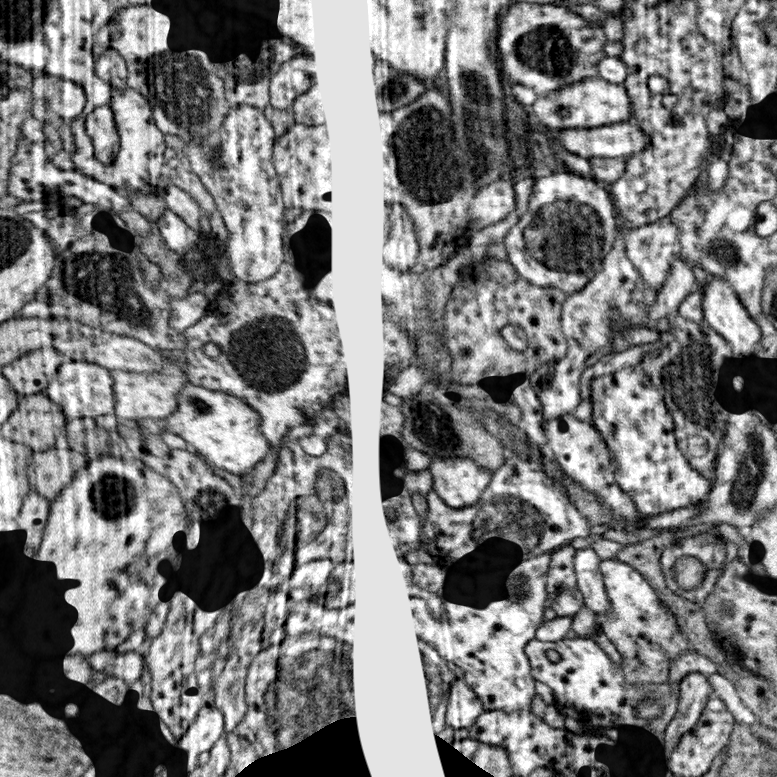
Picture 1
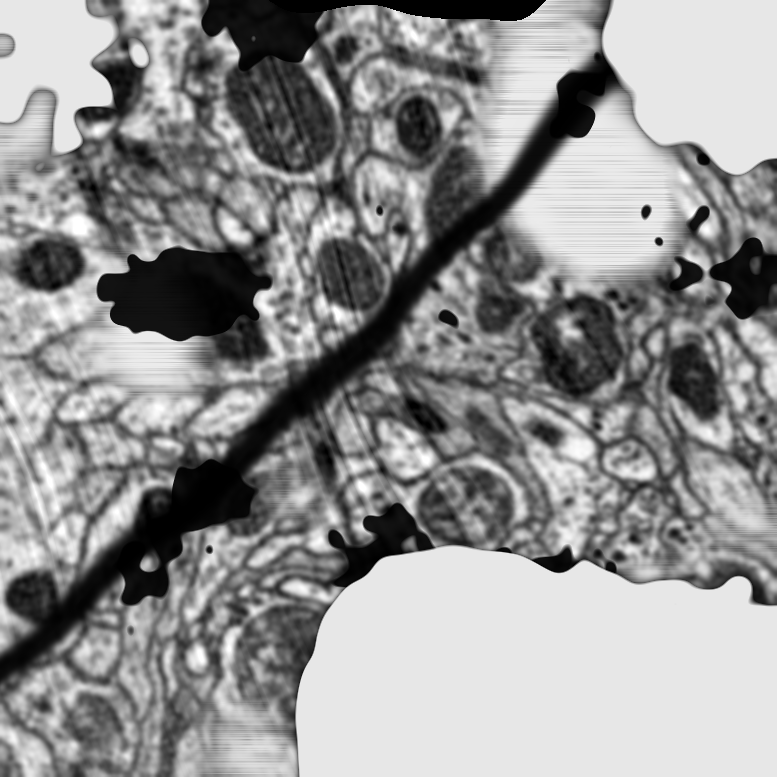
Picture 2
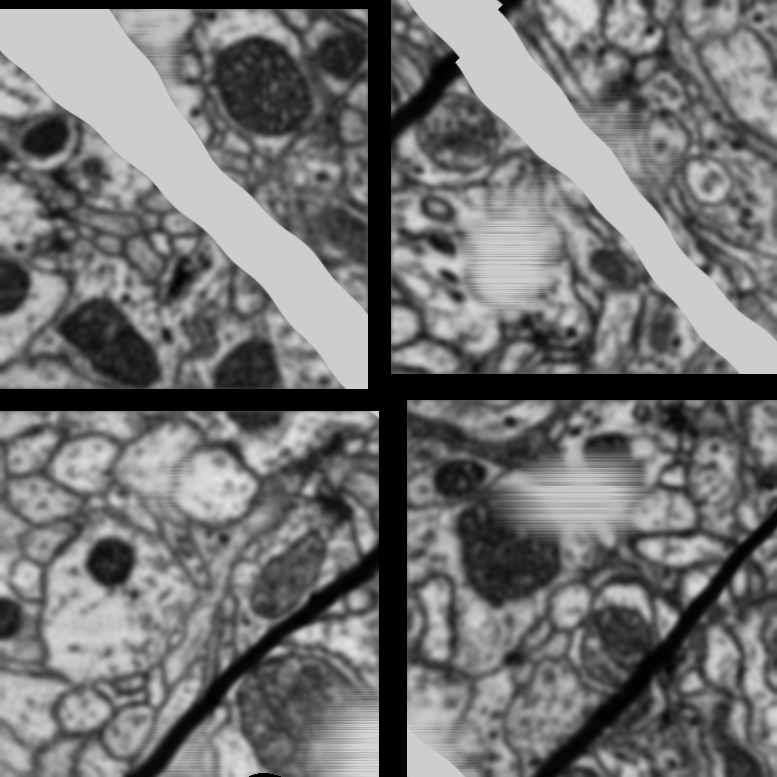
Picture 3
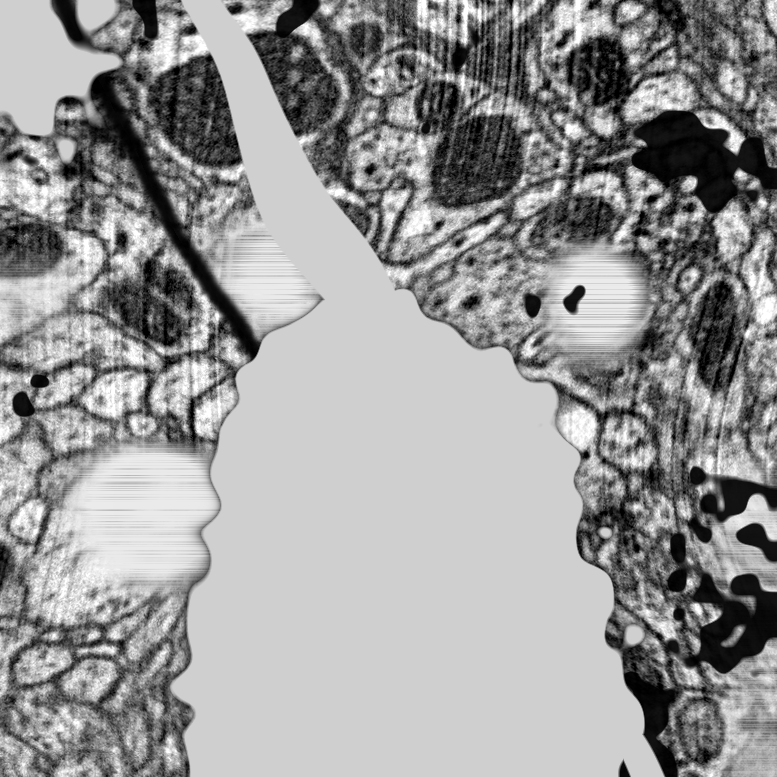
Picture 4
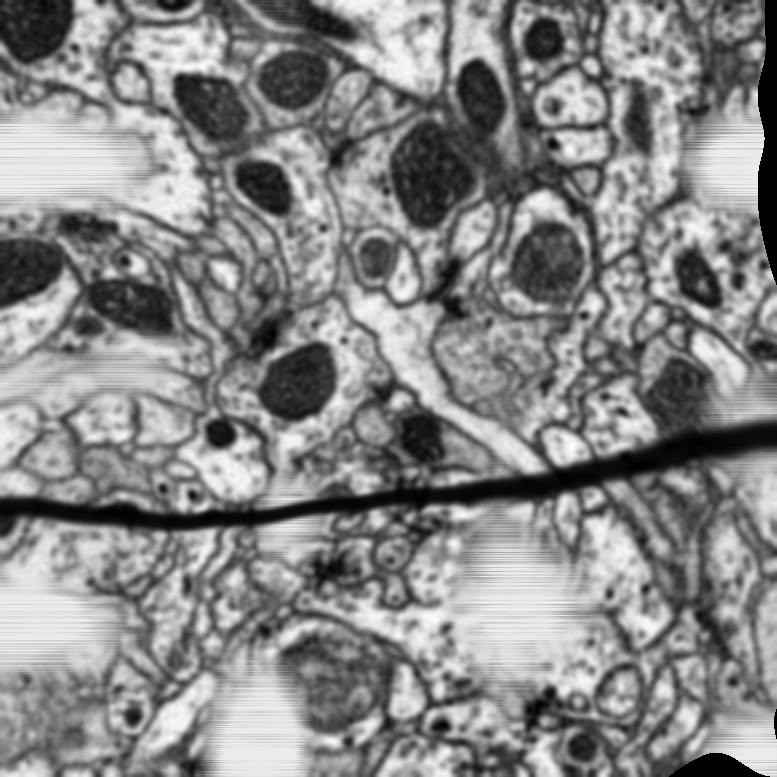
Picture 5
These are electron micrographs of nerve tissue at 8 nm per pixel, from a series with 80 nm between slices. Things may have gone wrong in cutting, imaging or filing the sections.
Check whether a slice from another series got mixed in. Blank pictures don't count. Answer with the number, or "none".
none

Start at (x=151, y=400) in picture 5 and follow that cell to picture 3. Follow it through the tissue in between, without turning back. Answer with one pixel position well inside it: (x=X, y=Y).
(x=151, y=466)

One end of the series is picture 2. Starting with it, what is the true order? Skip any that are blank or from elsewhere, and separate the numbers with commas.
2, 4, 3, 1, 5

